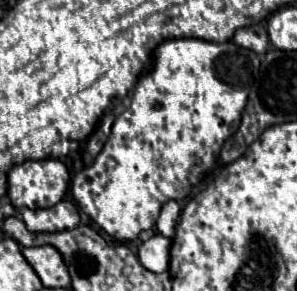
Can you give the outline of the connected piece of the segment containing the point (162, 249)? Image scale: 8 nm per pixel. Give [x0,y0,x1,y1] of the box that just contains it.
[139,234,171,272]

